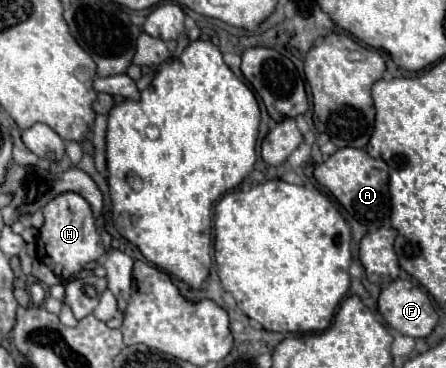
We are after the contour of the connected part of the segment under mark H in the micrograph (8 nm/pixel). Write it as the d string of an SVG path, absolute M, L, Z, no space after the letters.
M64 192L64 194L56 196L42 208L42 214L44 214L44 224L40 228L38 246L48 256L46 262L50 264L52 272L58 278L70 278L70 276L78 274L88 262L102 258L104 246L102 246L98 230L96 230L90 204L80 194Z

